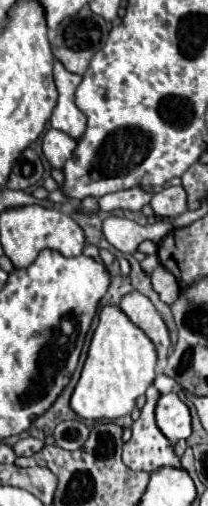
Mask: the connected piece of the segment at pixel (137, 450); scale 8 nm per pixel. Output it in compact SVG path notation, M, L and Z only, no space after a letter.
M157 398L147 400L137 422L133 422L131 440L123 446L123 462L131 470L153 472L157 466L181 466L171 442L155 424Z

